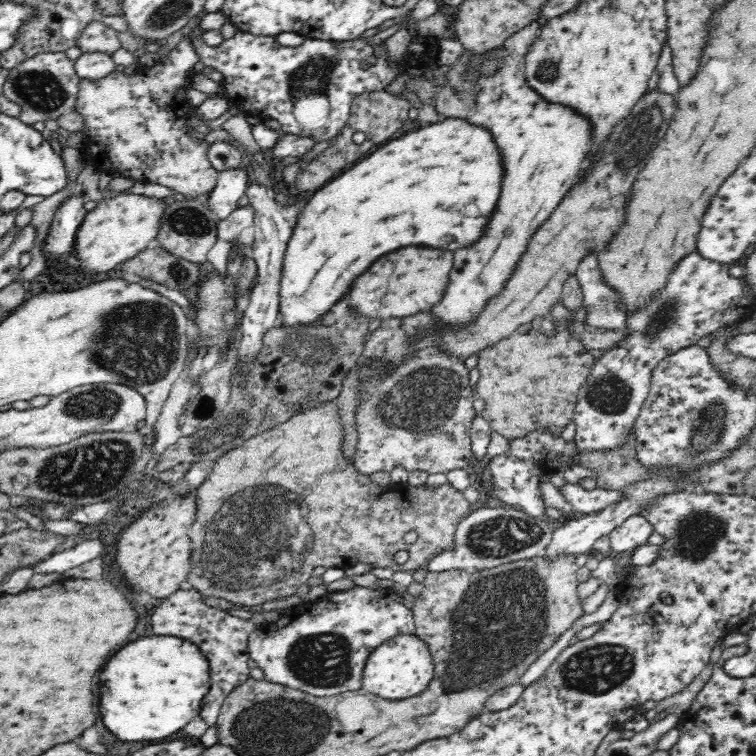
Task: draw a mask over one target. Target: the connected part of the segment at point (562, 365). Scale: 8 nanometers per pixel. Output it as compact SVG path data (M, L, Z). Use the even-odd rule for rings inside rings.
M559 300L551 308L549 317L557 330L555 336L545 336L530 327L530 323L526 323L514 330L510 336L502 338L479 354L477 368L480 377L474 388L476 398L484 400L484 409L479 412L479 415L488 422L494 432L502 434L507 440L526 436L528 432L538 430L538 428L545 428L553 436L561 436L564 427L573 418L580 386L586 382L588 374L592 370L594 359L590 351L585 348L578 337L574 337L566 328L570 322L585 323L586 307L582 306L577 311L570 311Z

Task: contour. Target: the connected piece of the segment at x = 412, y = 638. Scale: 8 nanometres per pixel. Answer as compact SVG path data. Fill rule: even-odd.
M400 634L372 650L364 666L361 688L385 700L405 700L424 691L433 679L434 668L429 646L415 634Z

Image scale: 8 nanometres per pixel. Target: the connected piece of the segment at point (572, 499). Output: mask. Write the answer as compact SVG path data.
M565 483L559 488L562 497L572 505L578 515L597 513L604 510L609 504L624 500L624 490L606 490L596 487L593 490L585 490L579 483Z

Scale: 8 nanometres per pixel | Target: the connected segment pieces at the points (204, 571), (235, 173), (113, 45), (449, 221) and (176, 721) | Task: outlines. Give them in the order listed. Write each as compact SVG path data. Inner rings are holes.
M320 404L308 412L295 414L287 421L277 424L274 428L254 435L245 440L240 446L226 451L221 457L216 459L215 464L207 478L195 491L196 512L195 519L191 524L189 537L191 540L191 565L192 570L187 576L187 580L194 589L207 596L224 598L236 604L244 606L256 606L268 602L268 600L280 600L296 594L296 590L302 584L308 584L308 578L312 576L314 566L343 567L354 566L358 562L370 563L372 566L380 568L391 568L393 571L401 569L414 572L424 567L426 562L441 552L452 548L454 534L460 521L470 514L470 503L464 499L463 492L460 492L446 482L436 489L428 489L427 486L410 486L405 484L378 485L370 481L370 475L362 474L354 467L354 460L347 460L345 452L341 448L343 445L343 434L346 430L341 422L339 408L332 404ZM410 530L416 530L418 537L415 543L407 544L404 541L404 534ZM398 550L409 552L409 558L404 565L396 563L393 556Z
M226 169L218 172L215 187L211 190L205 205L220 221L238 208L240 196L244 196L249 185L248 172L244 169Z
M95 18L82 30L76 46L83 53L104 52L111 56L113 52L116 52L121 47L118 35L119 33L112 27L104 25L98 18Z
M459 118L419 128L380 146L304 202L282 267L282 326L320 323L320 316L348 294L350 282L382 254L424 244L456 250L482 236L500 198L504 172L492 133Z
M152 636L126 644L100 672L100 714L120 741L168 739L200 714L211 687L208 659L191 640Z

